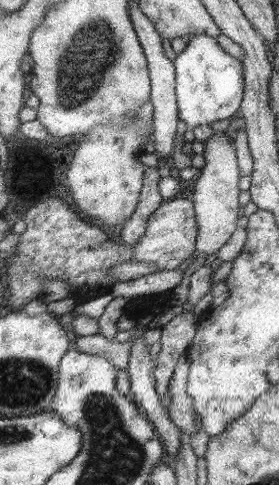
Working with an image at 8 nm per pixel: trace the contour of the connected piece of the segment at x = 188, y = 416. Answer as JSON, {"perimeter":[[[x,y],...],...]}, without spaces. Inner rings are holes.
{"perimeter":[[[187,354],[182,355],[172,375],[170,390],[168,391],[169,405],[167,406],[167,413],[172,422],[181,432],[188,435],[197,430],[195,426],[197,410],[187,389],[190,367],[189,356]]]}

